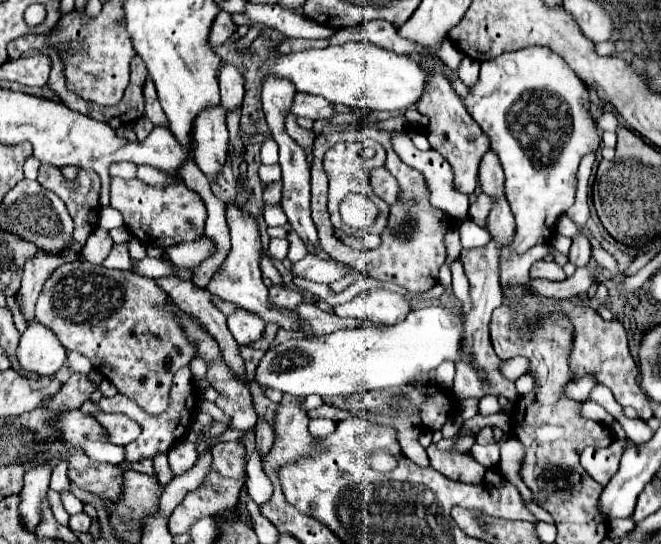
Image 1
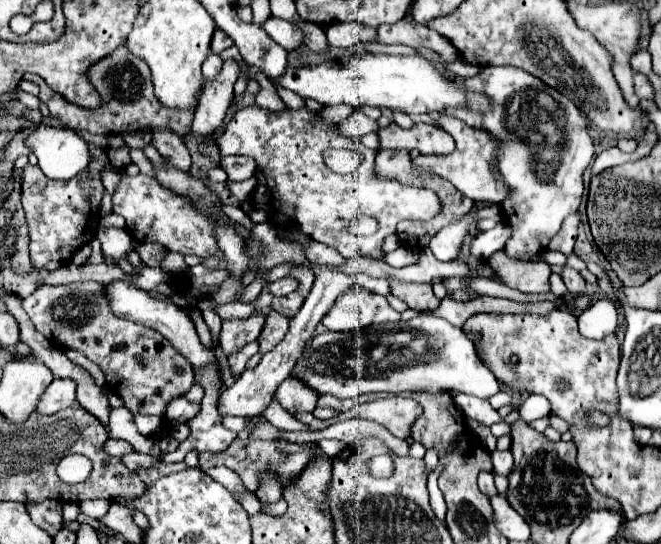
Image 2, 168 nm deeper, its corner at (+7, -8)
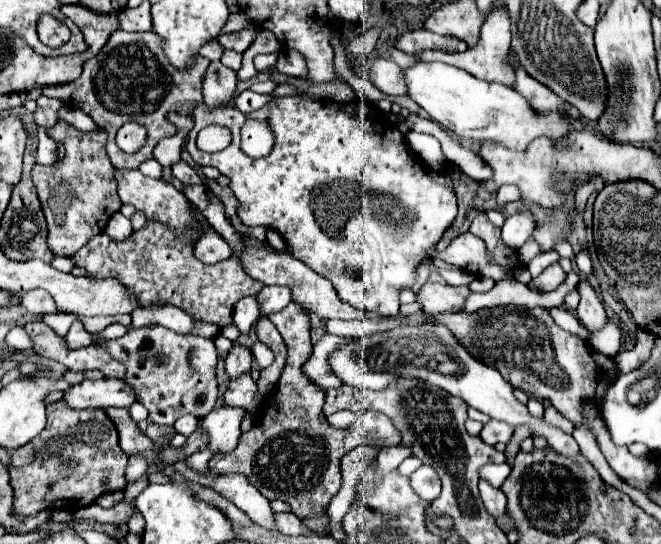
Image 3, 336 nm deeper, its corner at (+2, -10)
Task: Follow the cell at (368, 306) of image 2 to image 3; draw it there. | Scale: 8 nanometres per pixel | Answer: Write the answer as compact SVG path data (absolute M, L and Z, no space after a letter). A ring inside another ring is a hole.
M285 96L285 98L275 98L271 104L267 104L265 108L259 108L251 114L243 114L239 112L237 108L233 106L223 106L223 108L217 108L217 110L209 110L205 104L197 106L195 112L193 112L193 120L195 120L195 126L193 130L189 132L187 136L187 152L191 154L191 158L199 164L199 166L213 166L217 168L223 176L227 176L231 180L229 188L233 190L233 194L237 196L239 200L239 218L243 220L243 224L247 226L265 226L265 228L271 228L271 230L277 230L283 240L287 242L287 246L291 246L291 252L293 256L297 256L299 260L303 260L305 264L309 264L317 274L325 276L327 280L331 280L333 288L337 290L337 296L339 300L355 306L355 308L361 308L365 312L375 312L377 316L397 316L399 314L399 290L403 288L409 288L409 284L415 284L415 278L417 278L417 262L421 258L427 256L427 248L435 246L441 238L441 234L445 232L447 226L451 226L451 222L455 220L457 216L457 198L455 194L445 188L445 186L439 186L435 182L431 182L431 178L427 176L427 166L425 162L407 146L407 140L399 134L397 126L393 120L389 120L373 102L367 100L367 104L359 98L355 102L327 102L327 100L315 100L315 102L309 102L301 96ZM247 118L255 118L259 122L267 122L271 128L273 128L273 134L275 134L275 144L271 148L271 152L263 158L251 158L247 156L243 150L241 150L241 126ZM209 124L219 124L219 126L225 126L231 130L233 134L233 140L231 144L221 150L221 152L215 152L215 154L207 154L203 150L197 148L195 140L197 140L197 134L201 128L209 126Z

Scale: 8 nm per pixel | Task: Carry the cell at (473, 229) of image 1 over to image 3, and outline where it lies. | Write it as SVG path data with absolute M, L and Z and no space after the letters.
M513 214L505 220L501 228L501 240L511 250L519 250L531 236L535 228L535 220L531 214Z

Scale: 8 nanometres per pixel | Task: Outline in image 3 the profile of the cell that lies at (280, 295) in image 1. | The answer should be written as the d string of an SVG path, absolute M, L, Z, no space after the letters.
M235 344L227 358L225 358L225 368L227 368L227 374L229 378L237 378L239 374L251 370L251 362L253 362L253 356L251 356L251 350L247 346L241 346L241 344Z

